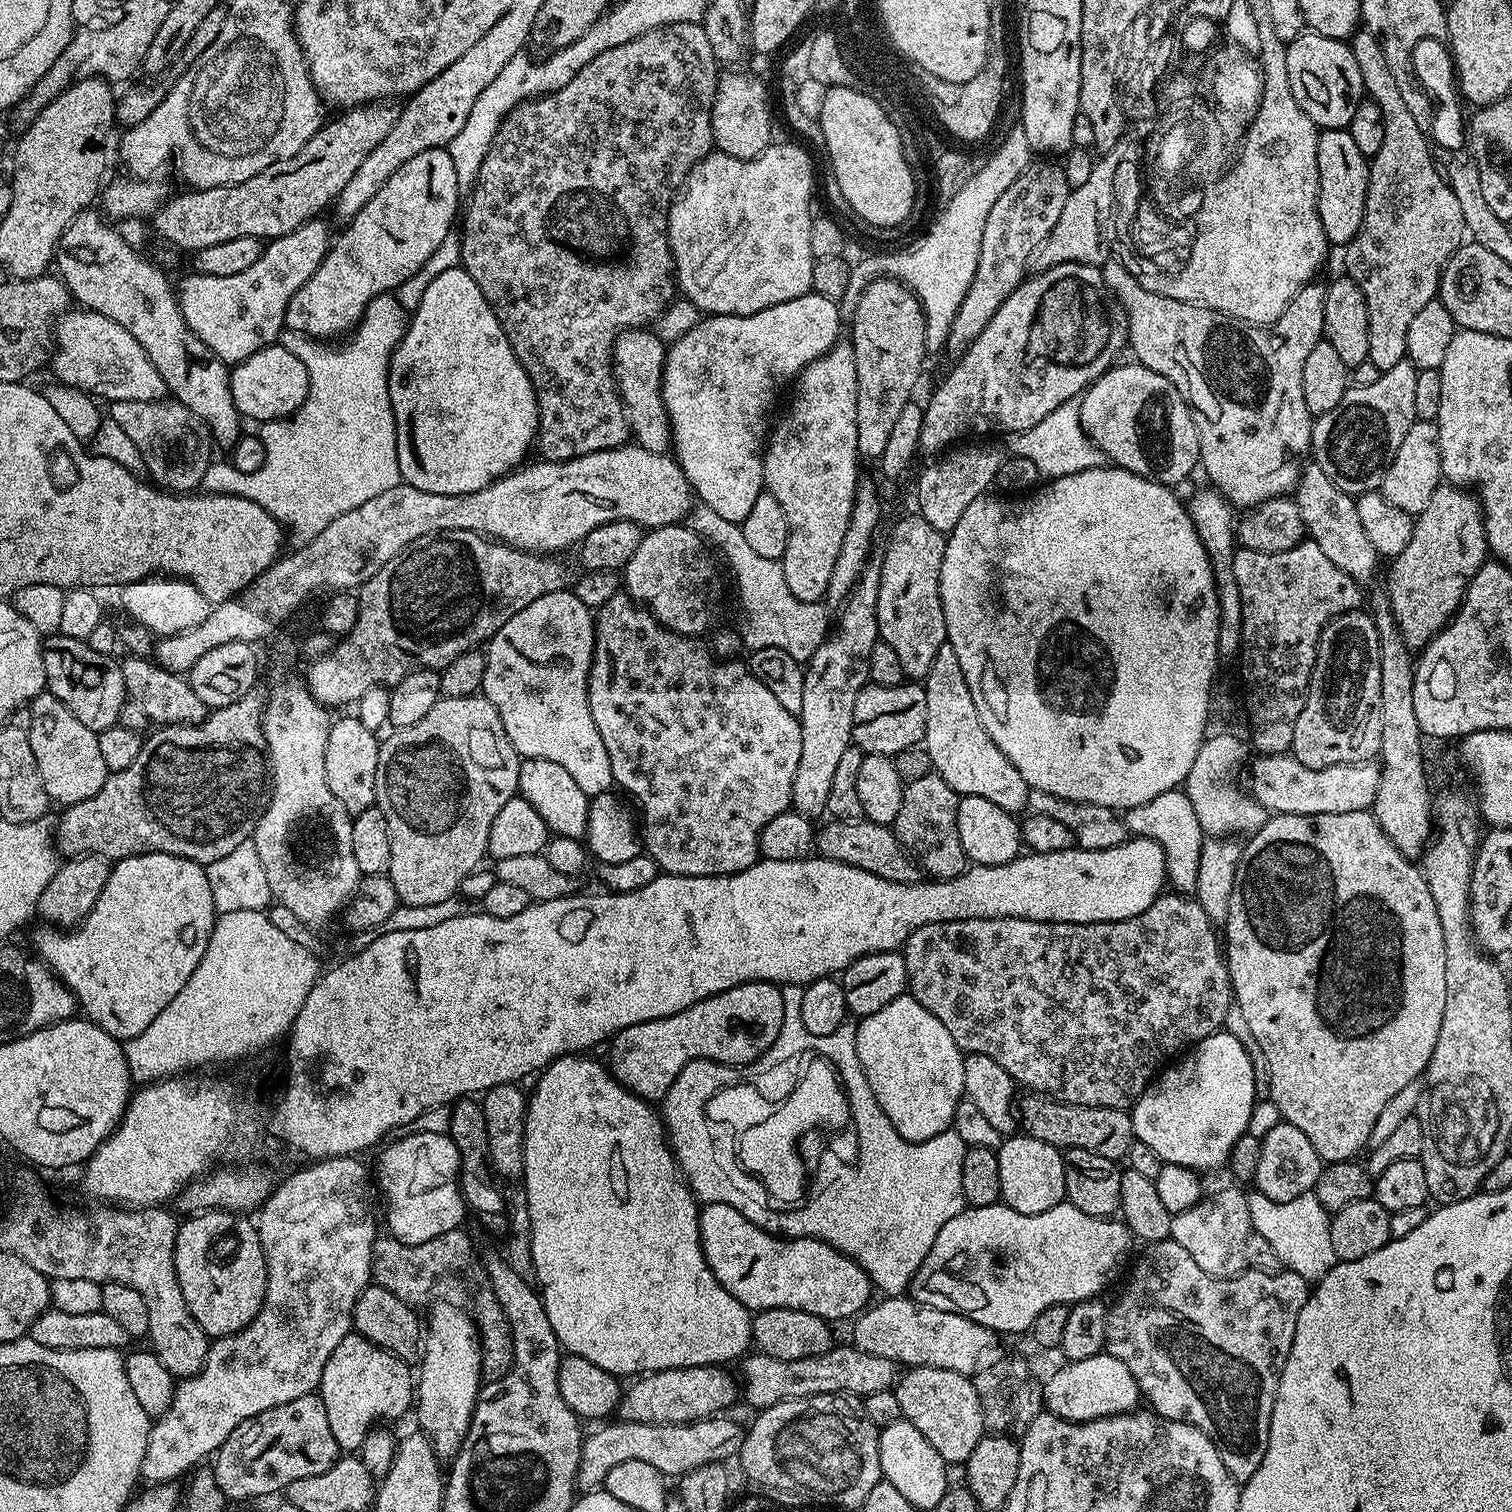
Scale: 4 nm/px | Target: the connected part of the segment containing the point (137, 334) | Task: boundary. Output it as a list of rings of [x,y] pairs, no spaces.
[[[96,210],[80,212],[68,223],[54,257],[54,268],[57,268],[55,271],[59,279],[68,288],[69,297],[75,303],[76,300],[80,303],[77,305],[81,309],[114,318],[118,326],[130,330],[138,346],[146,350],[146,358],[154,362],[154,370],[158,370],[158,375],[162,377],[167,395],[174,398],[175,403],[189,408],[208,427],[208,434],[217,449],[231,450],[242,435],[242,417],[231,397],[229,365],[220,360],[218,354],[214,354],[214,350],[210,350],[210,346],[206,346],[206,342],[202,342],[202,338],[198,338],[194,330],[190,330],[190,326],[186,326],[177,289],[168,281],[167,274],[158,265],[151,264],[146,257],[135,252],[107,223],[111,224]]]

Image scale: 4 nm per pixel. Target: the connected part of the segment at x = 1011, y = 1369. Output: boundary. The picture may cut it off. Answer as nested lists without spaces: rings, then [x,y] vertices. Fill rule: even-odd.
[[[996,1360],[993,1364],[987,1364],[971,1377],[982,1406],[985,1429],[992,1434],[1023,1433],[1032,1419],[1042,1411],[1044,1394],[1041,1381],[1036,1381],[1031,1366],[1024,1360]]]

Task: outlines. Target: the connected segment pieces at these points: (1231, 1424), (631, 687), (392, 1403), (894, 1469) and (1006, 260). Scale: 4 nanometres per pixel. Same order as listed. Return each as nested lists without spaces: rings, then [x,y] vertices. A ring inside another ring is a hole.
[[[1172,1239],[1160,1240],[1157,1244],[1148,1244],[1145,1252],[1136,1260],[1136,1265],[1132,1268],[1132,1273],[1128,1276],[1128,1285],[1120,1292],[1120,1297],[1108,1308],[1106,1318],[1106,1338],[1104,1347],[1108,1355],[1118,1358],[1134,1374],[1134,1378],[1140,1387],[1140,1395],[1146,1401],[1147,1407],[1160,1416],[1165,1416],[1178,1422],[1186,1422],[1190,1426],[1198,1426],[1202,1434],[1206,1434],[1214,1442],[1214,1446],[1220,1451],[1222,1462],[1226,1470],[1238,1482],[1248,1480],[1262,1466],[1262,1458],[1266,1454],[1268,1445],[1268,1435],[1270,1434],[1270,1418],[1274,1410],[1274,1398],[1278,1390],[1280,1375],[1284,1369],[1286,1358],[1290,1354],[1290,1346],[1294,1342],[1294,1330],[1298,1326],[1298,1314],[1302,1314],[1302,1306],[1306,1306],[1308,1293],[1310,1291],[1309,1281],[1304,1280],[1298,1274],[1287,1270],[1279,1272],[1253,1272],[1245,1270],[1238,1276],[1230,1276],[1227,1280],[1206,1274],[1190,1258],[1187,1250],[1182,1250],[1178,1242]]]
[[[627,595],[612,596],[610,602],[603,604],[595,613],[594,619],[596,641],[588,675],[590,714],[594,718],[594,726],[598,726],[598,734],[602,734],[606,754],[610,754],[613,781],[619,787],[621,784],[629,797],[636,796],[640,803],[642,844],[647,855],[651,856],[661,873],[670,876],[729,876],[746,870],[760,856],[758,841],[762,826],[766,826],[770,818],[778,818],[778,814],[789,811],[792,802],[794,774],[798,774],[798,758],[802,758],[802,726],[797,713],[786,710],[786,706],[782,706],[782,702],[778,702],[778,698],[774,698],[774,694],[770,694],[770,690],[766,690],[766,686],[762,686],[762,682],[750,674],[747,663],[732,658],[717,662],[711,651],[699,644],[699,639],[679,636],[662,627],[647,608],[633,602]]]
[[[349,1334],[342,1338],[330,1358],[326,1359],[318,1387],[318,1395],[326,1406],[326,1419],[330,1422],[334,1442],[338,1442],[341,1450],[348,1454],[355,1453],[363,1446],[368,1433],[381,1423],[379,1420],[396,1420],[407,1408],[409,1411],[413,1407],[414,1372],[410,1369],[412,1368],[394,1353],[380,1348],[364,1336]]]
[[[901,1418],[898,1422],[890,1422],[890,1426],[880,1429],[878,1442],[878,1458],[880,1459],[880,1475],[895,1486],[917,1510],[935,1510],[938,1502],[942,1502],[942,1494],[950,1487],[948,1481],[949,1465],[945,1464],[942,1454],[922,1438],[922,1434],[910,1421]]]
[[[1040,158],[1029,163],[1028,168],[1022,170],[1022,174],[1018,174],[1010,186],[1006,186],[1006,191],[998,197],[998,202],[990,206],[990,214],[986,214],[986,226],[982,226],[978,270],[974,270],[970,288],[966,290],[966,296],[962,298],[958,314],[954,314],[954,322],[948,331],[946,352],[952,358],[959,358],[968,351],[990,318],[994,318],[1002,302],[1025,279],[1029,271],[1028,264],[1030,268],[1030,261],[1040,251],[1040,245],[1050,230],[1054,230],[1054,225],[1062,215],[1062,206],[1066,206],[1069,191],[1063,167],[1051,159]]]

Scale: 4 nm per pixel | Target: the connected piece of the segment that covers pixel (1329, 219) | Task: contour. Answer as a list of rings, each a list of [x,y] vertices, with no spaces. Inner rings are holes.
[[[1326,128],[1320,132],[1320,137],[1318,138],[1318,194],[1316,195],[1316,209],[1329,245],[1343,246],[1349,244],[1354,238],[1354,234],[1358,234],[1358,230],[1362,226],[1362,214],[1366,210],[1369,163],[1369,157],[1364,156],[1362,150],[1358,150],[1358,146],[1354,142],[1354,138],[1350,138],[1347,128]]]

